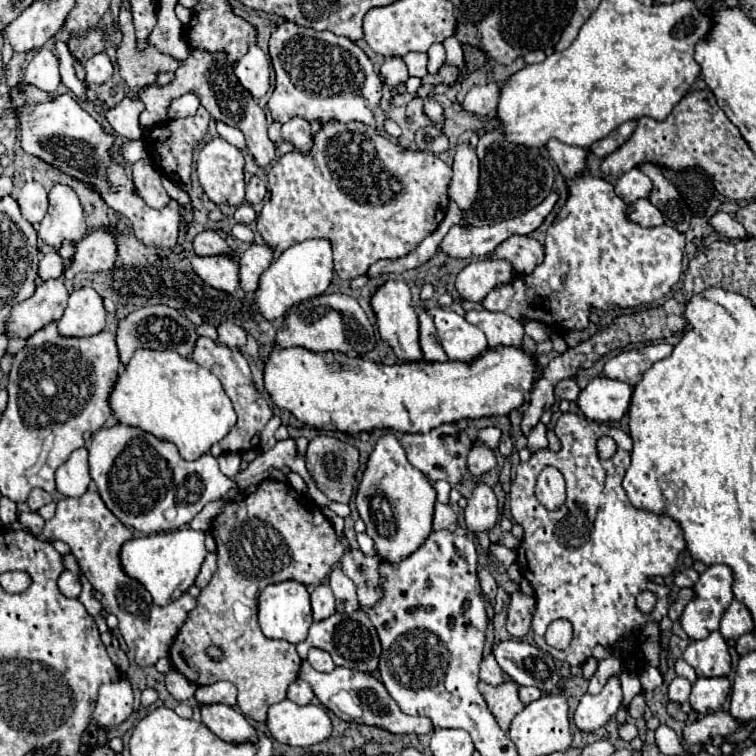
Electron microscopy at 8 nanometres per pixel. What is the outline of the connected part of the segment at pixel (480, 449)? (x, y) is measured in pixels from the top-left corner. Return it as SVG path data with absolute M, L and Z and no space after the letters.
M475 443L467 455L467 467L471 471L471 475L483 475L485 471L495 467L495 453L483 445L483 443Z

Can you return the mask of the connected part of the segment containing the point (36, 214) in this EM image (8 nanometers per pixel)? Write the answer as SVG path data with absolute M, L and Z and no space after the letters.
M27 181L19 193L15 195L19 207L21 207L21 213L27 221L31 221L33 225L37 225L45 213L47 213L47 191L35 183L35 181Z

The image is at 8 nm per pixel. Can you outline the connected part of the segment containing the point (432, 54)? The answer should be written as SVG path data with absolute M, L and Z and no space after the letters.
M435 43L429 51L427 51L427 55L429 55L429 63L427 63L427 73L439 73L439 69L441 69L441 65L445 63L445 49L443 49L443 45L441 43Z

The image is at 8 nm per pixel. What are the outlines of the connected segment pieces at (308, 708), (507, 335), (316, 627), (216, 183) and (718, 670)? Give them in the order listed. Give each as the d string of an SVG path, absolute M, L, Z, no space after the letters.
M283 699L269 707L267 727L279 743L293 747L311 747L329 739L333 725L327 709L321 705L295 705Z
M467 311L465 319L477 325L485 333L489 347L497 347L497 345L521 347L523 323L519 323L511 315L493 313L493 311Z
M361 611L351 613L351 615L347 615L347 613L335 613L329 619L313 623L311 629L309 629L309 637L303 643L297 645L297 653L299 653L299 657L303 661L307 659L309 647L319 647L319 649L327 651L333 657L335 665L359 669L359 671L365 671L365 673L371 673L371 671L377 669L379 655L381 655L381 645L379 645L377 631L371 625L369 617L365 613L361 613Z
M213 137L203 145L197 157L197 175L199 183L205 191L205 195L215 203L215 205L229 205L229 207L239 207L245 203L245 179L243 179L243 153L227 143L221 137Z
M713 631L707 639L689 643L683 659L695 669L699 677L721 677L729 675L731 671L729 647L719 631Z

